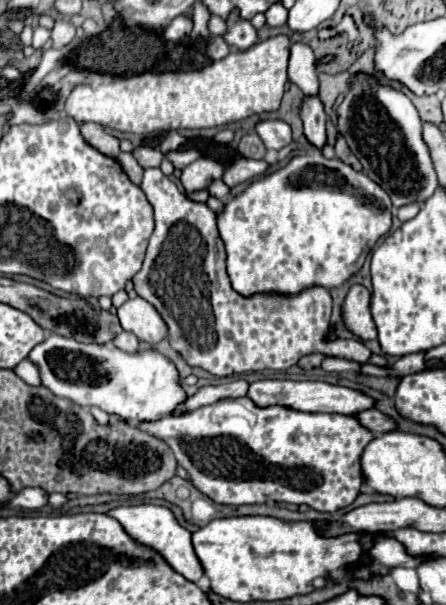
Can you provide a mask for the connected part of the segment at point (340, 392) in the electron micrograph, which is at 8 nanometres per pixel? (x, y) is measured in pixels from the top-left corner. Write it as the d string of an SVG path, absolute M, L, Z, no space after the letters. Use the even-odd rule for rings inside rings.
M258 380L248 386L246 396L260 408L284 406L302 412L336 412L336 414L356 414L374 408L374 400L358 390L344 386L334 386L328 382L292 382L292 380Z

